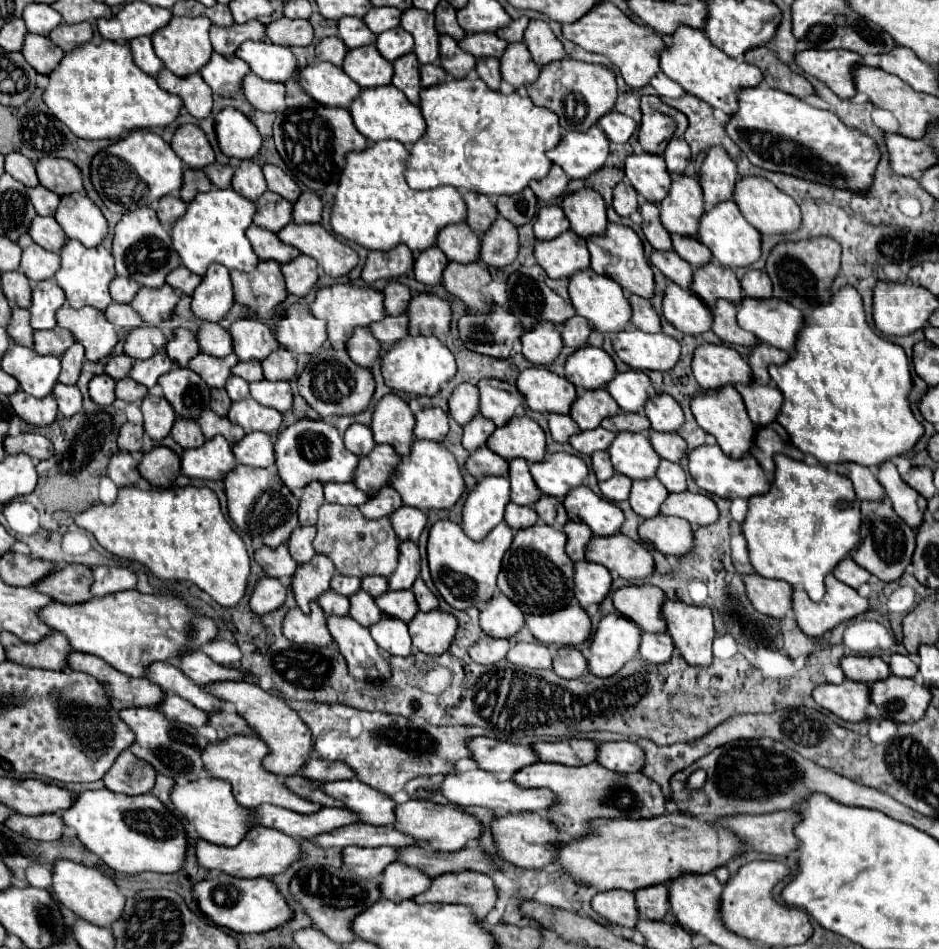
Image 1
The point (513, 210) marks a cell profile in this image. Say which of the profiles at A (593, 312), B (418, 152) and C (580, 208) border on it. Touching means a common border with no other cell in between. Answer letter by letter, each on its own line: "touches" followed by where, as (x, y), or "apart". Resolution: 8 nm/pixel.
A: apart
B: touches (512, 194)
C: apart

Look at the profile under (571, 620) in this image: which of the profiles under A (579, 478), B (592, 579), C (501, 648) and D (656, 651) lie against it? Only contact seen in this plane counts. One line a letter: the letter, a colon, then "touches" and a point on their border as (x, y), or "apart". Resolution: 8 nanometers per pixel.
A: apart
B: touches (580, 605)
C: apart
D: apart

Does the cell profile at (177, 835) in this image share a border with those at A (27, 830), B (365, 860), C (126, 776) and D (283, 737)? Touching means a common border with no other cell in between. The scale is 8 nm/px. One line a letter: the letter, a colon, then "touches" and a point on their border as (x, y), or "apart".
A: touches (61, 819)
B: apart
C: touches (125, 793)
D: apart

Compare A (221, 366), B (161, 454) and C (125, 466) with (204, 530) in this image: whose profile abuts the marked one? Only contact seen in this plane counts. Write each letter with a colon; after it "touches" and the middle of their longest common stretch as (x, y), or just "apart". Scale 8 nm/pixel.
A: apart
B: touches (164, 487)
C: touches (127, 486)

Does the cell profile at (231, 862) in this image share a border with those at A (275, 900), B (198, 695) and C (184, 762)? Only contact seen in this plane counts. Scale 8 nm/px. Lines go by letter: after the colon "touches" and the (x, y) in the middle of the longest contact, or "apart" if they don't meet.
A: touches (240, 877)
B: apart
C: apart

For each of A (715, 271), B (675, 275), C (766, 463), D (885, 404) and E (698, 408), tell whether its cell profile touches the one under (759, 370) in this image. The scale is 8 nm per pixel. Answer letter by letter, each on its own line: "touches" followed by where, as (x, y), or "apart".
A: apart
B: apart
C: apart
D: touches (778, 365)
E: apart

